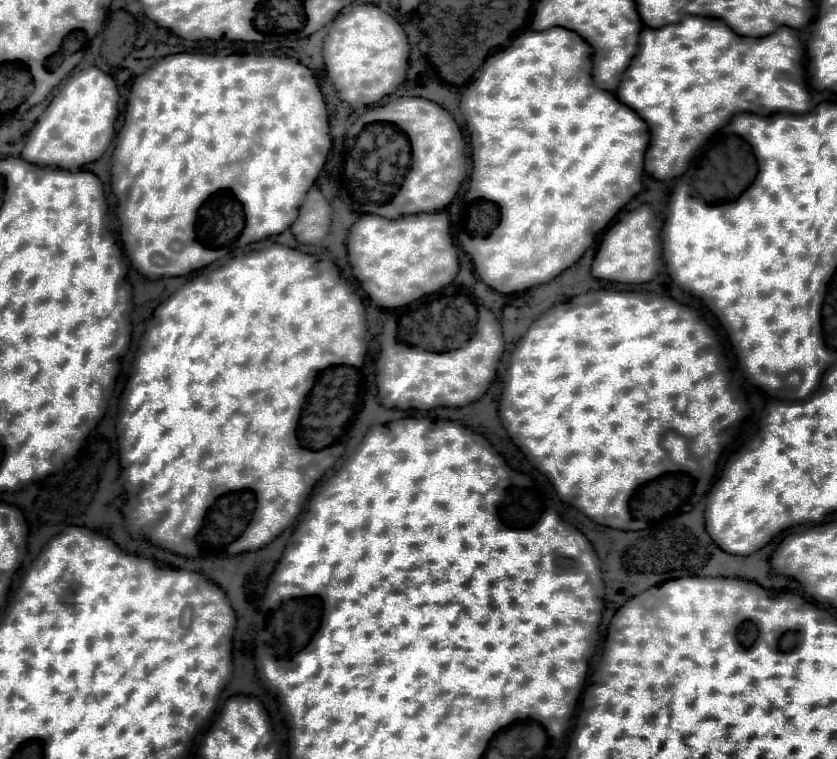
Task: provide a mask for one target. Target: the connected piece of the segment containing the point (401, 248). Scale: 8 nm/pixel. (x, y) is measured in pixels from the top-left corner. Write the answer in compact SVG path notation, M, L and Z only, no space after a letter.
M446 211L404 215L400 219L362 215L350 229L348 261L368 297L388 309L404 307L442 289L460 271L458 249L450 235L450 215Z

